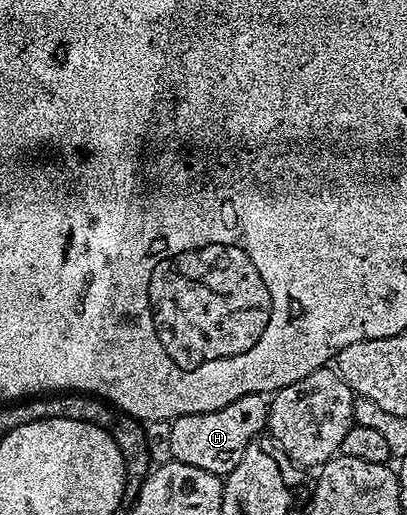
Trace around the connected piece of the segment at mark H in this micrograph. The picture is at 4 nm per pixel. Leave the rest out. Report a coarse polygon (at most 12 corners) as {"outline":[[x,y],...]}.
{"outline":[[269,400],[171,420],[173,460],[226,477],[268,425]]}

